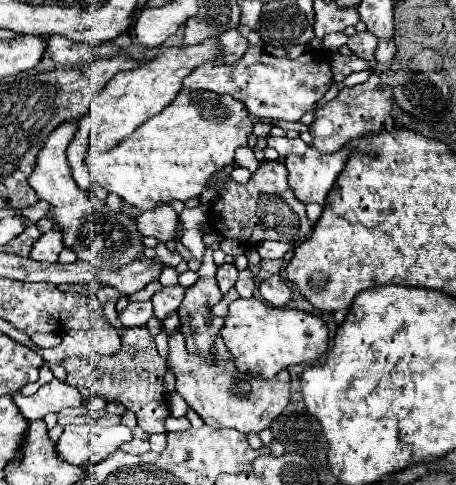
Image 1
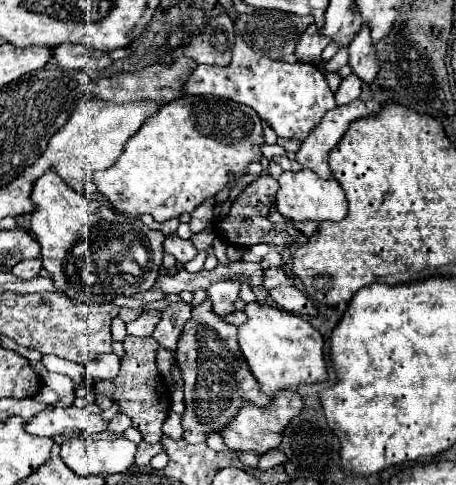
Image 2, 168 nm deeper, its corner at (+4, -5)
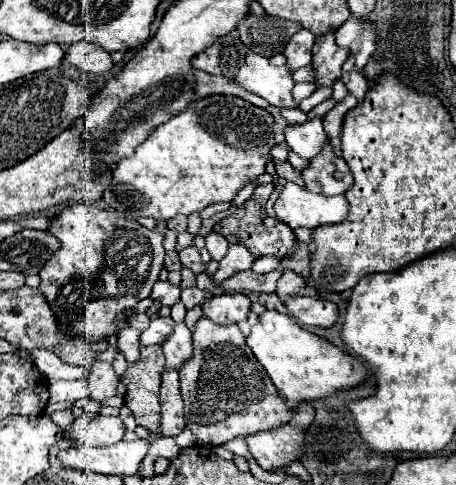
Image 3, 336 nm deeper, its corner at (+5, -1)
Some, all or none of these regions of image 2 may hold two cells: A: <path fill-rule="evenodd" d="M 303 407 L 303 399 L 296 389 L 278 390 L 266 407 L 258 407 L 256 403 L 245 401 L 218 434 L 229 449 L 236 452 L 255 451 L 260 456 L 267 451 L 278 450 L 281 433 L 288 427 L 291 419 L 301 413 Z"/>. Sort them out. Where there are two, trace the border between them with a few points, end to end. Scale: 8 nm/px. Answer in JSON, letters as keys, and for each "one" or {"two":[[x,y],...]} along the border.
{"A":"one"}

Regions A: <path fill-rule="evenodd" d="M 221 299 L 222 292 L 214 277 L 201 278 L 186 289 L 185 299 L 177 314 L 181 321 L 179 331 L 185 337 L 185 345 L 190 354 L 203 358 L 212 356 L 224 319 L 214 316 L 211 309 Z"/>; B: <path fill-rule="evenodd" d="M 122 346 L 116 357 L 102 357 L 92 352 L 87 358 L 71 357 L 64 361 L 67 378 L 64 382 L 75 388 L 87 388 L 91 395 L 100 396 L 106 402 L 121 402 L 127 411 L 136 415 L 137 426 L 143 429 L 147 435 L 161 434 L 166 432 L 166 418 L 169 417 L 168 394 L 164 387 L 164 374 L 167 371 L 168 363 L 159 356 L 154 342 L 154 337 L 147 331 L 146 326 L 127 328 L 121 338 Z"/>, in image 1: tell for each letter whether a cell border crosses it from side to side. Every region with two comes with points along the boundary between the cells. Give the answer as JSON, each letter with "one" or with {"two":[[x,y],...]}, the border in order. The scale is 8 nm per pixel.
{"A":"one","B":"one"}

